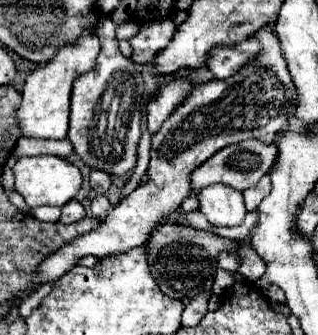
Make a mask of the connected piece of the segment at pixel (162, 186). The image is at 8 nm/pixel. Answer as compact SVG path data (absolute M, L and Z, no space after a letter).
M273 27L261 29L255 39L261 41L259 57L251 59L243 69L239 69L227 81L211 81L199 85L161 125L161 129L151 137L151 161L147 169L148 181L139 185L129 197L125 197L117 207L113 207L99 223L97 229L75 237L65 249L53 253L37 269L37 287L43 283L55 283L77 261L85 255L107 257L111 253L123 253L133 247L145 245L149 233L163 225L171 211L177 211L181 203L189 197L189 173L197 165L205 163L219 149L241 143L245 139L271 139L285 125L287 117L295 107L295 85L285 67L281 45Z

